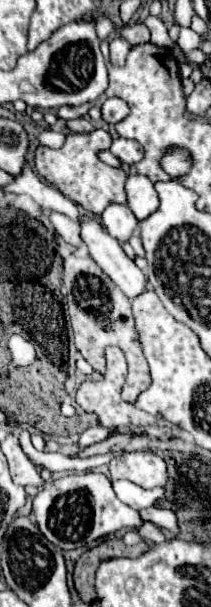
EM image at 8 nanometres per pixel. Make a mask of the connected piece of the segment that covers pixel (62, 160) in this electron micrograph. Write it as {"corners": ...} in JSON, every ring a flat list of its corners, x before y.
{"corners":[[95,129,91,133,69,133,67,141,61,149,49,149,39,145,35,151,35,169,37,173,55,185,65,197,79,203,85,211,101,215,109,203,125,203,125,173,117,173,117,169,105,165,97,153,99,149,109,149,111,137,103,129]]}

